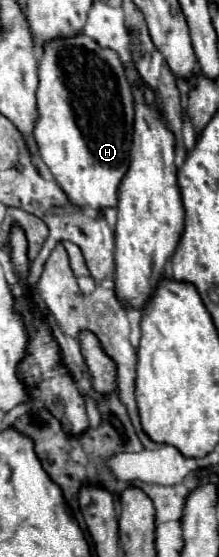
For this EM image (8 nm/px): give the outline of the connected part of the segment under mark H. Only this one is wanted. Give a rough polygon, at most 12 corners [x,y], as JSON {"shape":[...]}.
{"shape":[[42,46],[34,138],[76,206],[116,206],[134,114],[118,54]]}

